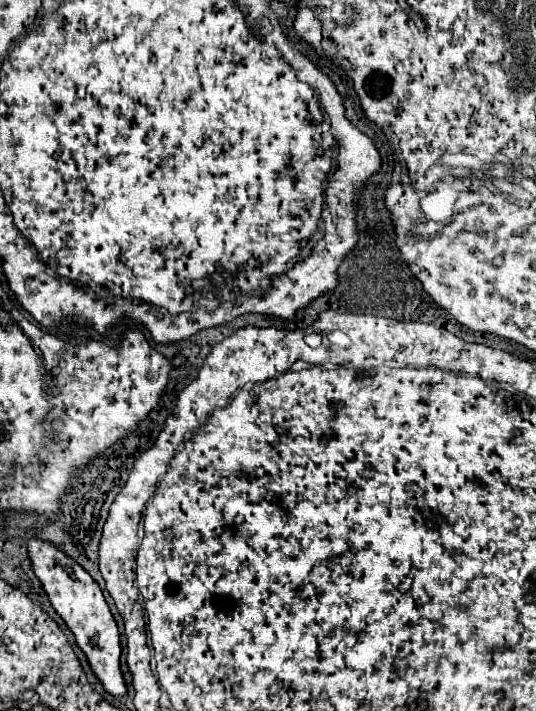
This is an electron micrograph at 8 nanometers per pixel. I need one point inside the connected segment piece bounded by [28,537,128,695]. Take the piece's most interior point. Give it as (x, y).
(76, 597)

